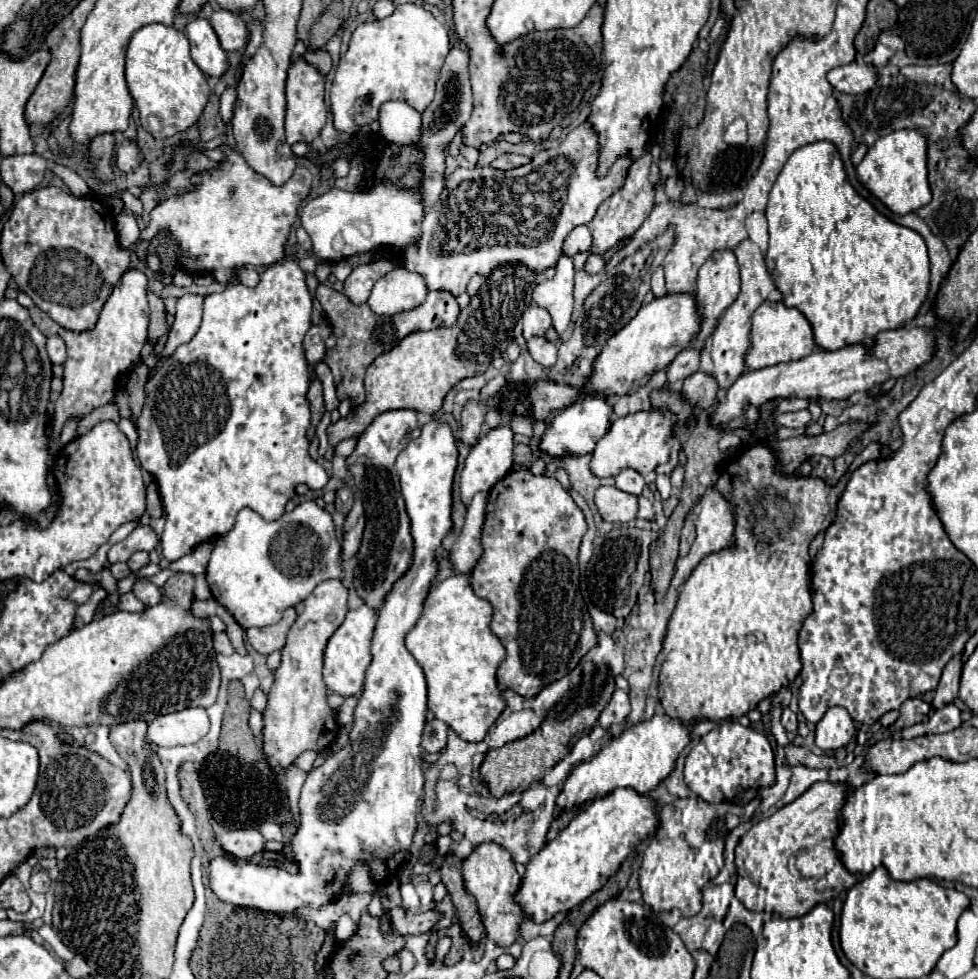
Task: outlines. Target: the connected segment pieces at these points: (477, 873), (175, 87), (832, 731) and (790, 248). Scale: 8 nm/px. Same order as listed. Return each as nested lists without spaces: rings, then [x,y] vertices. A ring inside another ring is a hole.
[[[497,843],[477,845],[473,853],[463,861],[463,883],[465,883],[465,891],[475,897],[477,911],[485,925],[487,937],[501,947],[509,947],[513,941],[517,941],[523,913],[521,907],[513,901],[513,893],[519,889],[521,877],[515,871],[511,853]]]
[[[145,25],[131,37],[131,43],[127,49],[125,77],[127,77],[129,93],[135,101],[135,107],[139,109],[141,127],[147,133],[151,133],[155,139],[173,137],[173,135],[189,129],[191,125],[195,125],[197,119],[201,117],[205,105],[207,105],[207,99],[209,99],[207,79],[189,55],[187,35],[183,31],[177,31],[177,29],[167,27],[167,25]]]
[[[831,707],[817,723],[815,743],[823,751],[835,751],[839,747],[845,747],[855,737],[855,733],[857,733],[857,729],[855,729],[855,723],[849,717],[847,709]]]
[[[809,143],[787,159],[769,193],[765,217],[769,223],[767,269],[783,293],[783,303],[799,309],[811,323],[817,347],[843,349],[845,345],[873,345],[877,333],[903,327],[925,303],[929,293],[929,257],[923,237],[879,215],[869,201],[857,195],[831,143]]]

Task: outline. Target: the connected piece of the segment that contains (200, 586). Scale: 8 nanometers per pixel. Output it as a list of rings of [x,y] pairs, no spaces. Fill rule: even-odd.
[[[197,575],[195,579],[197,579],[197,581],[195,581],[195,597],[197,597],[197,599],[209,599],[211,593],[209,593],[209,587],[207,581],[205,581],[205,575]]]

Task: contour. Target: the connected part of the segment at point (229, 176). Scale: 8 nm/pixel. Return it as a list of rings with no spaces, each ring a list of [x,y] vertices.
[[[223,145],[223,151],[225,161],[217,169],[193,177],[193,193],[171,197],[157,205],[151,211],[151,223],[141,231],[141,239],[153,239],[163,229],[171,231],[183,251],[181,267],[195,275],[209,271],[219,283],[227,283],[233,277],[233,267],[267,267],[283,259],[289,229],[313,181],[309,169],[297,167],[285,185],[275,187],[263,175],[255,173],[237,151],[227,145]]]

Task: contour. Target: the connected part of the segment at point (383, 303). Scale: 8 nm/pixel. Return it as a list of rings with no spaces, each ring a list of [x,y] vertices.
[[[395,267],[375,283],[367,305],[377,315],[393,317],[397,313],[415,309],[425,301],[425,297],[427,289],[421,275],[411,273],[405,267]]]

